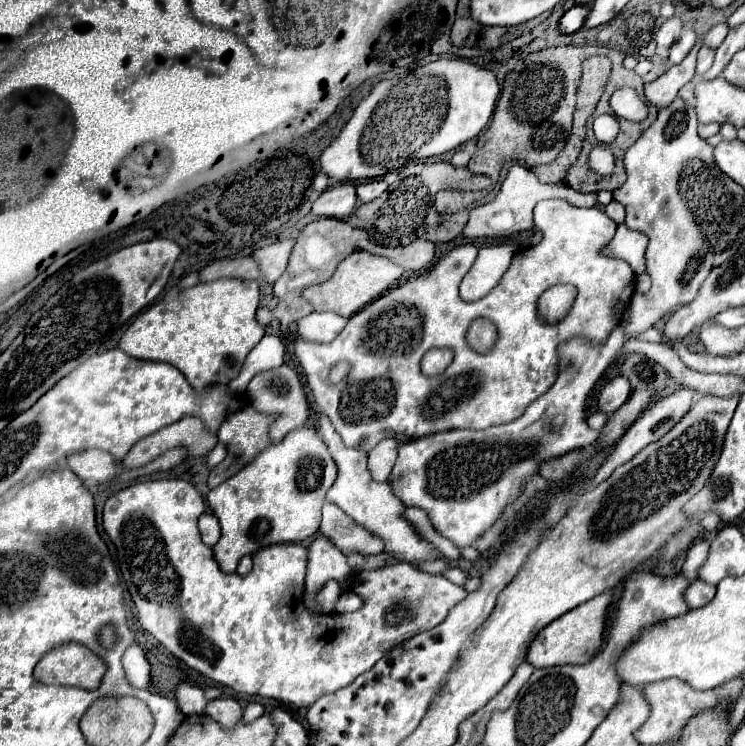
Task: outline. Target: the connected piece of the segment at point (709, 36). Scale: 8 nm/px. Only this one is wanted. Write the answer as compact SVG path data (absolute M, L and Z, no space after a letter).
M720 23L720 25L712 27L712 29L706 33L706 37L704 37L704 45L716 49L716 47L724 41L726 33L728 33L728 25L726 25L726 23Z

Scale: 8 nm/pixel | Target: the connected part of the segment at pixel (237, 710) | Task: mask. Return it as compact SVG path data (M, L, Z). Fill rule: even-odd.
M222 697L222 699L210 701L206 705L204 713L210 715L212 719L216 719L218 723L222 723L224 729L232 729L234 723L242 719L242 707L240 707L240 703L236 699L230 699L230 697L228 699Z

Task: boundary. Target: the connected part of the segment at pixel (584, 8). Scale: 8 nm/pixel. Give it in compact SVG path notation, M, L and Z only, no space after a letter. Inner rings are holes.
M574 5L562 19L560 19L560 31L562 33L574 33L584 25L584 19L588 17L588 5Z

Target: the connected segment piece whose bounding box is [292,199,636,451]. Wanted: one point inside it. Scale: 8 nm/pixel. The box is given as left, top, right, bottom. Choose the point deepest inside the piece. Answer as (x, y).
(386, 395)

